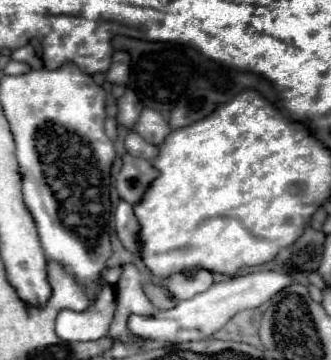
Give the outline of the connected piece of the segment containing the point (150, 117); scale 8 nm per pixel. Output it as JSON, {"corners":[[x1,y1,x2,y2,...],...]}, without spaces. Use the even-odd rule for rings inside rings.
{"corners":[[145,108,141,112,139,124,135,124,133,130,155,146,159,146,165,140,165,136,171,132,167,120,157,110,151,110,151,108]]}

